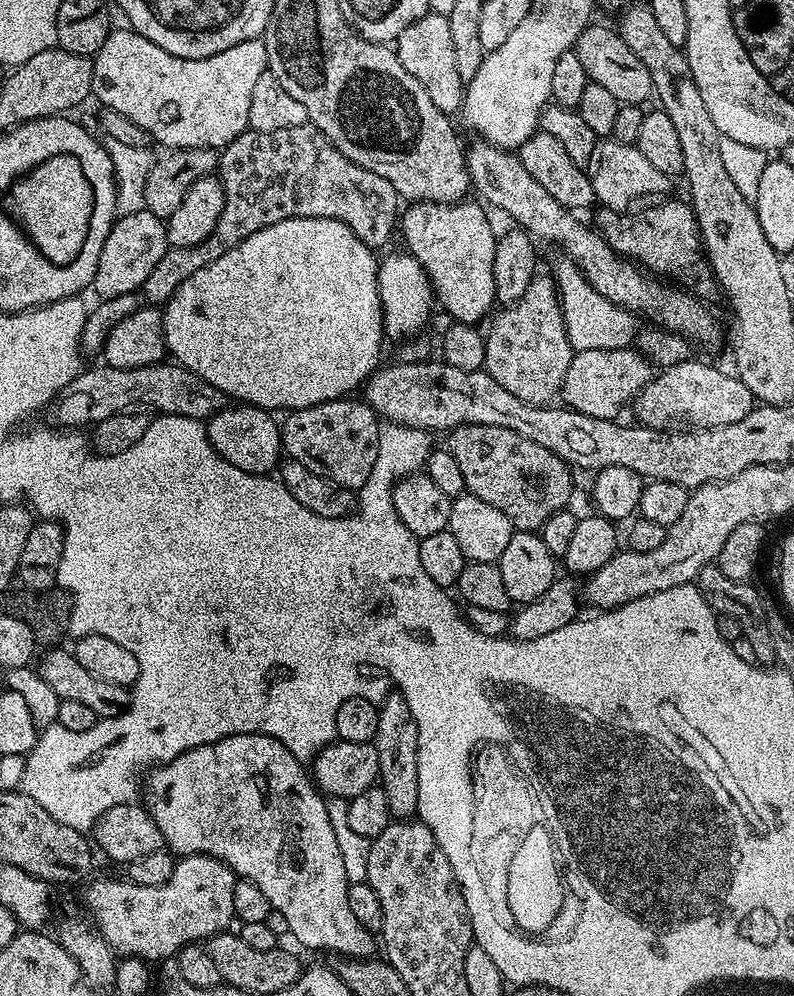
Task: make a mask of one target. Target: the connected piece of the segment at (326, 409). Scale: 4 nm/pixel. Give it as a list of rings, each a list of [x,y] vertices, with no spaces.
[[[363,399],[327,400],[314,406],[291,409],[285,416],[288,417],[280,424],[280,442],[287,459],[302,462],[306,470],[340,488],[359,490],[366,478],[370,478],[374,458],[378,458],[381,421]]]

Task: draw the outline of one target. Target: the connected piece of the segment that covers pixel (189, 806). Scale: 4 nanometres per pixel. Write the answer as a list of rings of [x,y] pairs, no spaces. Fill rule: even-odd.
[[[239,732],[213,744],[186,750],[168,764],[153,767],[147,776],[148,781],[145,784],[143,781],[142,784],[142,800],[162,834],[167,851],[177,857],[213,856],[226,866],[230,866],[230,870],[235,872],[239,879],[254,882],[254,886],[258,886],[258,890],[262,890],[262,894],[266,894],[272,908],[286,917],[286,926],[291,939],[296,939],[304,948],[313,948],[316,952],[337,952],[335,955],[340,958],[368,958],[375,953],[372,952],[375,948],[377,951],[377,941],[376,944],[372,941],[375,940],[373,933],[368,932],[366,926],[362,926],[362,922],[358,922],[358,918],[354,918],[354,913],[350,911],[346,866],[342,866],[342,854],[338,854],[338,838],[334,838],[334,826],[330,826],[330,814],[325,797],[318,791],[309,769],[301,760],[294,758],[294,754],[290,754],[290,750],[286,750],[286,746],[282,746],[282,742],[278,742],[275,736],[257,732]]]

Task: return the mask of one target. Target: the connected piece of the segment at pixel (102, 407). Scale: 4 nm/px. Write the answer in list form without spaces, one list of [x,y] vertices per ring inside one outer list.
[[[161,362],[141,368],[99,367],[85,367],[52,399],[46,415],[53,420],[49,421],[57,429],[84,430],[84,427],[87,429],[110,418],[110,414],[127,412],[137,406],[155,410],[165,416],[181,416],[207,422],[226,406],[226,397],[222,390],[218,390],[218,386],[210,386],[206,378],[198,378],[198,374],[175,362]]]

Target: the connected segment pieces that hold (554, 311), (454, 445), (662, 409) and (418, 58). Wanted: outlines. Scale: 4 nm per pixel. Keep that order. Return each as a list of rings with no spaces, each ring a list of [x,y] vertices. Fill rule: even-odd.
[[[537,274],[532,279],[530,286],[526,286],[526,294],[518,298],[518,302],[501,307],[491,317],[492,325],[486,328],[484,341],[486,342],[486,358],[484,359],[483,371],[514,394],[514,398],[522,398],[527,404],[547,405],[552,395],[559,393],[564,386],[566,370],[570,370],[570,362],[574,350],[568,341],[564,315],[560,309],[560,293],[556,290],[556,281],[551,275]]]
[[[463,424],[457,428],[451,429],[447,433],[446,447],[450,454],[454,454],[454,459],[458,461],[458,467],[462,469],[462,478],[467,495],[482,498],[482,502],[490,502],[490,506],[494,506],[498,510],[502,510],[502,514],[506,514],[506,518],[510,518],[513,529],[518,532],[534,532],[539,533],[540,527],[546,522],[546,518],[550,518],[550,514],[558,514],[558,510],[568,508],[572,500],[572,476],[570,466],[562,458],[558,458],[558,454],[550,454],[550,450],[546,450],[546,446],[538,446],[538,442],[530,442],[530,438],[522,438],[522,434],[514,434],[514,430],[502,430],[502,426],[482,426],[481,424]]]
[[[696,358],[663,369],[653,375],[636,396],[634,405],[640,419],[637,421],[645,428],[657,428],[663,432],[693,432],[695,428],[730,426],[730,422],[739,422],[752,412],[754,397],[739,376],[728,372],[712,364],[703,364]]]
[[[429,10],[418,22],[406,26],[402,34],[394,42],[394,51],[398,62],[406,66],[406,71],[418,78],[422,90],[430,97],[430,102],[438,106],[438,110],[449,114],[459,113],[464,102],[466,81],[458,74],[454,55],[454,41],[450,34],[450,22],[447,16]]]

